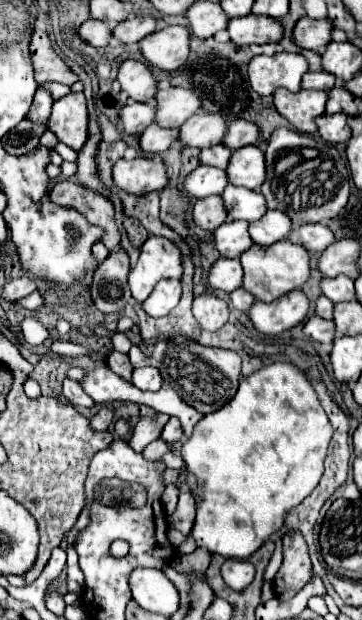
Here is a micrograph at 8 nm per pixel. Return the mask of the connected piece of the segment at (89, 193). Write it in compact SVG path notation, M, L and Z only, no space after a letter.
M72 180L56 182L52 190L52 200L64 206L74 206L76 210L82 210L90 222L104 228L102 242L108 246L108 250L116 250L120 244L120 230L114 220L114 204L102 196L100 192L94 192L82 184L76 184Z

